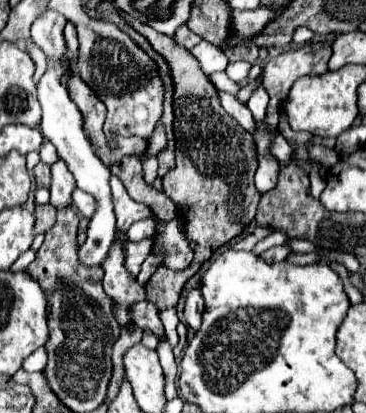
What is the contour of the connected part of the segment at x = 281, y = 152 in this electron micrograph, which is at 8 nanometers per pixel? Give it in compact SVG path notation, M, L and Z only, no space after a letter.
M277 135L277 141L273 143L273 155L279 159L279 161L289 161L293 149L289 147L289 143L285 141L283 135Z

